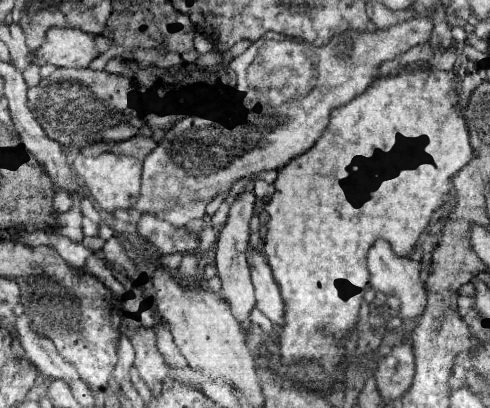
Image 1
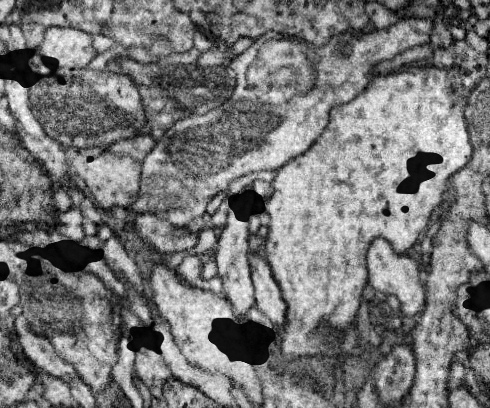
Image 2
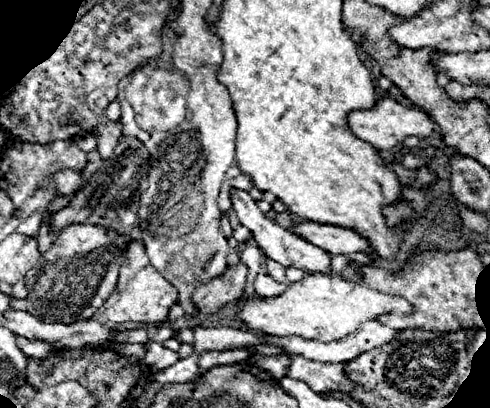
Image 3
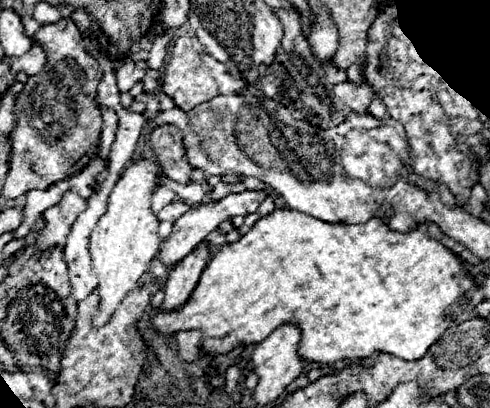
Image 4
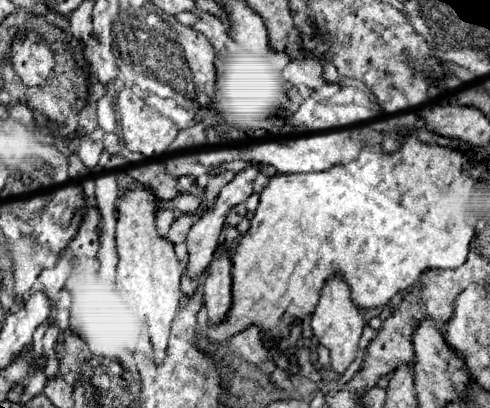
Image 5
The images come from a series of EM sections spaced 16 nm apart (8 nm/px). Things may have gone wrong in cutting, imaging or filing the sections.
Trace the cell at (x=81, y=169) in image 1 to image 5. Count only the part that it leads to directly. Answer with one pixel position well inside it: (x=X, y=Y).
(x=147, y=131)

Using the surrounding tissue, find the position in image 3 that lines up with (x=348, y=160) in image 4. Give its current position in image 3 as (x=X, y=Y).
(x=171, y=121)

